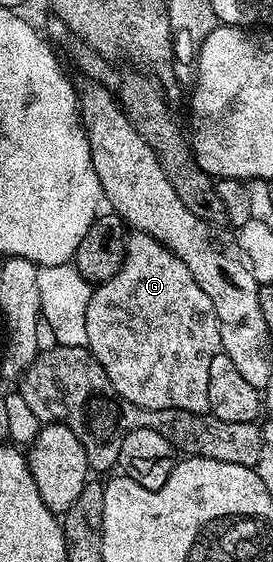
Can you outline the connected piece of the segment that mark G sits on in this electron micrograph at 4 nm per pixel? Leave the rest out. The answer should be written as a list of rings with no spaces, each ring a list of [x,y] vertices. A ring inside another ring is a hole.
[[[129,232],[124,242],[124,262],[118,275],[114,275],[108,281],[99,282],[93,288],[90,307],[86,307],[86,335],[88,336],[86,347],[96,356],[98,363],[102,363],[110,383],[116,389],[116,394],[123,400],[134,403],[139,409],[181,409],[195,413],[208,412],[210,359],[214,359],[214,355],[221,352],[218,315],[214,311],[214,303],[210,303],[210,295],[206,295],[206,291],[198,287],[198,279],[190,275],[190,267],[186,267],[186,263],[182,263],[178,255],[170,252],[161,241],[154,239],[149,233]]]

